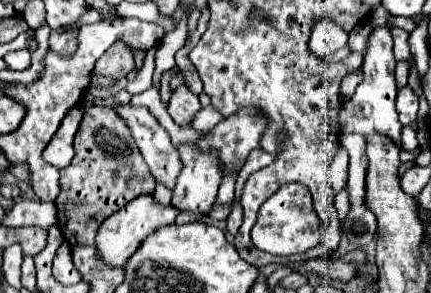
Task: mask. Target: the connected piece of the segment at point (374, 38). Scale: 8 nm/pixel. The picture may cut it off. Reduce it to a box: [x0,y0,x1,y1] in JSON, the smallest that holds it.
[340,27,402,147]

